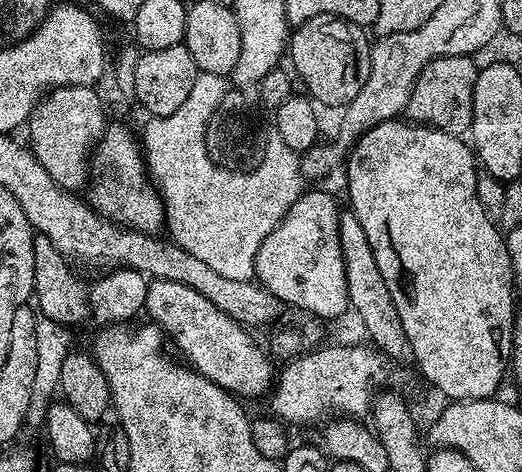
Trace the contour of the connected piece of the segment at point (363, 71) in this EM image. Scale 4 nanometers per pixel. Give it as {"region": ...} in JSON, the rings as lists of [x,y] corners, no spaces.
{"region":[[[313,16],[313,20],[305,20],[305,24],[294,27],[289,38],[289,53],[303,81],[302,89],[316,103],[329,107],[344,107],[350,104],[353,96],[357,96],[357,92],[361,92],[361,84],[365,84],[365,79],[369,76],[371,59],[371,42],[367,34],[368,31],[364,27],[337,16]]]}

